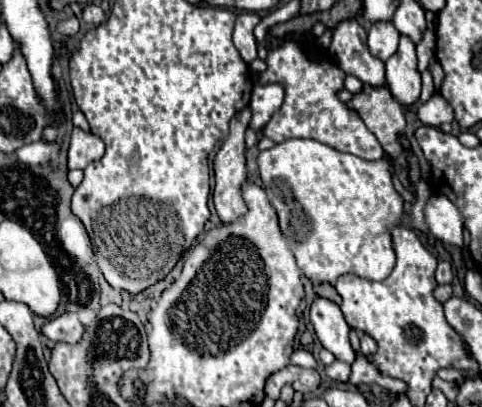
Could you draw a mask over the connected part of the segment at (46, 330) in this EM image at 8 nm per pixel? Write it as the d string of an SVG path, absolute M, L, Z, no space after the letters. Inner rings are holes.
M63 313L59 317L49 319L43 327L41 333L51 339L51 341L65 341L65 343L77 343L83 335L85 327L81 325L81 321L77 319L75 313Z

